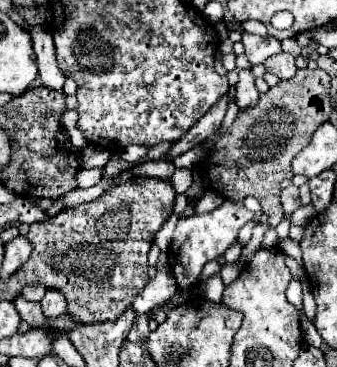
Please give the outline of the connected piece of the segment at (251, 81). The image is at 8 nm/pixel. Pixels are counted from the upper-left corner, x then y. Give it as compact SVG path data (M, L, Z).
M251 69L239 71L239 83L237 83L237 105L239 109L249 109L259 99L259 91L255 87L255 77Z

